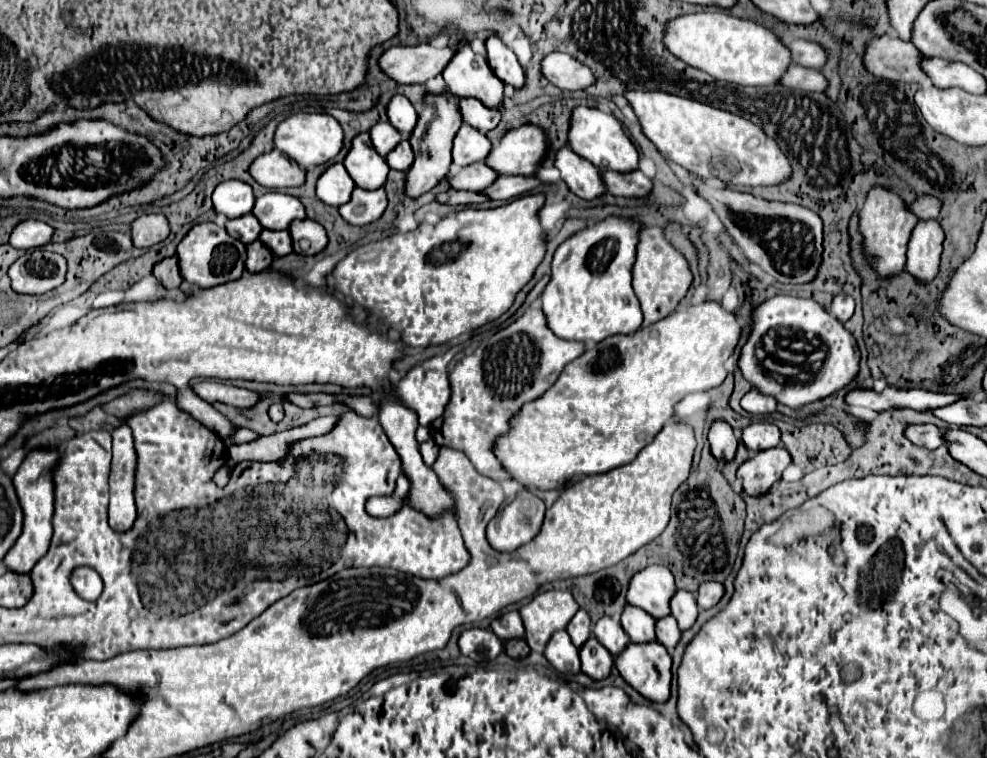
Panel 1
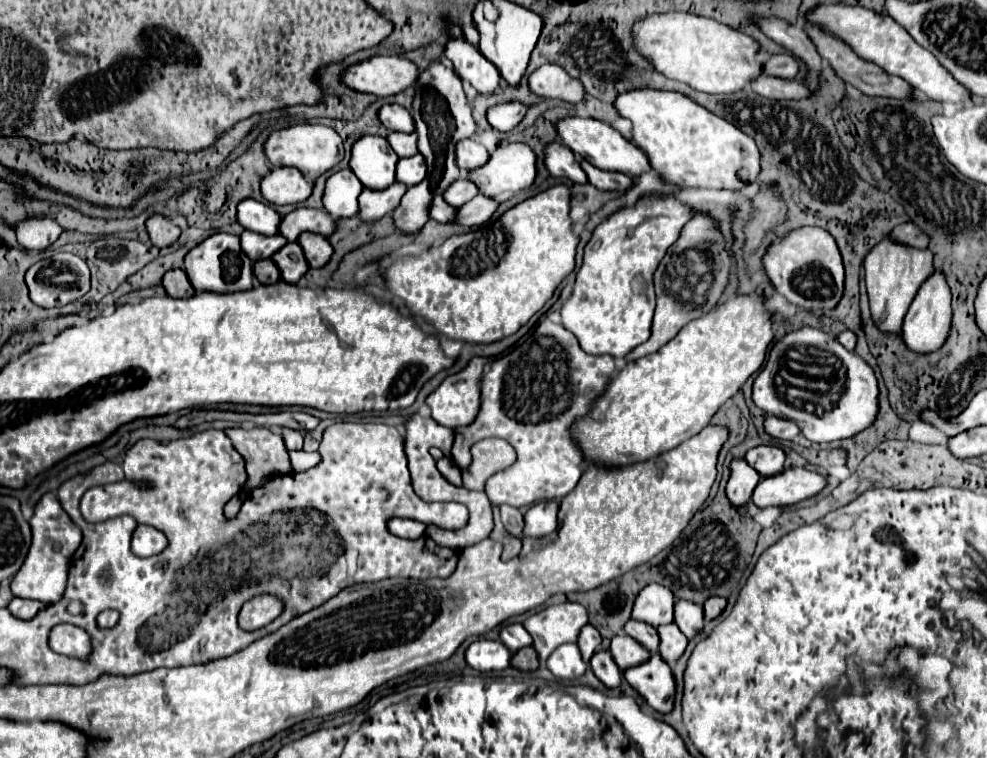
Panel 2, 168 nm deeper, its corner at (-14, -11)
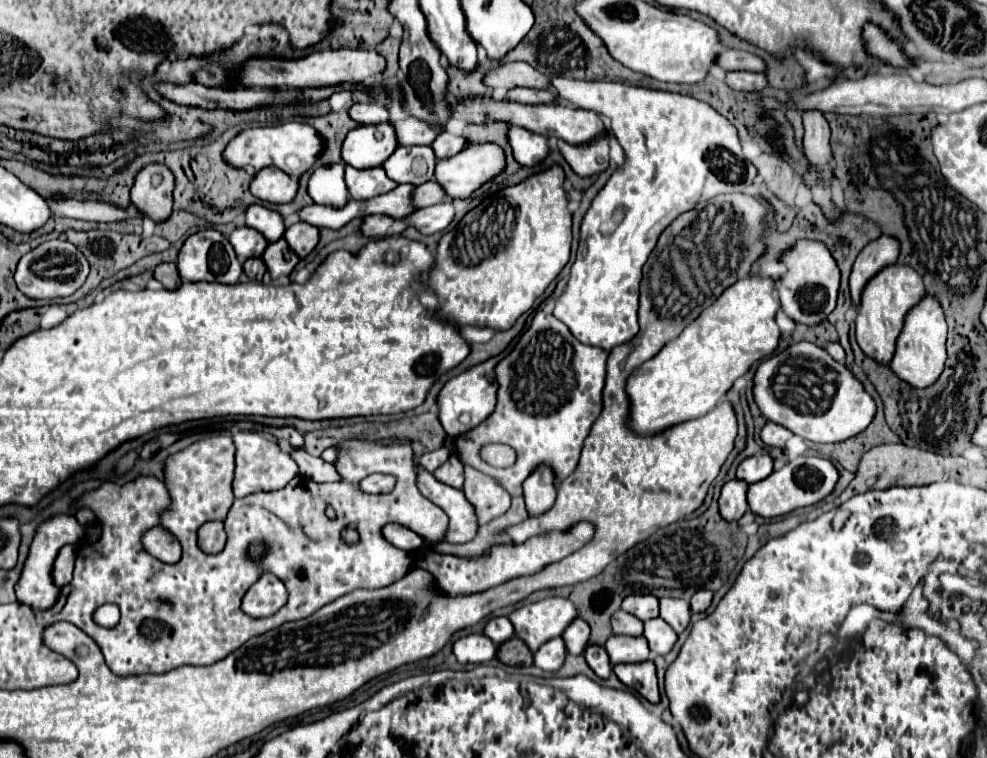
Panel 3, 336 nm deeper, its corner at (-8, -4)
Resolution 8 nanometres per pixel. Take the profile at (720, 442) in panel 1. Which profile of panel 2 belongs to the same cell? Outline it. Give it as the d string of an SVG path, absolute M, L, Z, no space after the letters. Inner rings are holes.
M733 460L731 464L731 478L727 482L727 498L735 508L745 506L751 500L755 486L759 484L759 474L745 464L745 460Z

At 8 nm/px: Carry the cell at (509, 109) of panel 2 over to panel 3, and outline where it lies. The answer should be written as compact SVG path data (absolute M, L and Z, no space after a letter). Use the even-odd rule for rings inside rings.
M513 89L507 91L505 99L515 103L525 103L525 105L539 105L539 103L553 103L555 93L541 91L541 89Z

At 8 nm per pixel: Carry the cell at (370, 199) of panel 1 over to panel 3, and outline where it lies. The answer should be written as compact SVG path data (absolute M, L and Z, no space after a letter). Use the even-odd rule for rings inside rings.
M347 165L345 183L351 193L351 199L357 199L357 201L373 199L373 197L389 193L389 191L393 191L393 187L397 187L397 183L393 183L393 179L389 179L385 175L383 167L359 171L359 169L353 169L351 165Z

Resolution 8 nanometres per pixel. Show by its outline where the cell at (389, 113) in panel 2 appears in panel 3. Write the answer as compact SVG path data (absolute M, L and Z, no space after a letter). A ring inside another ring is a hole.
M355 103L349 109L349 115L351 115L351 119L355 119L357 123L363 123L363 125L377 125L377 123L391 121L389 111L385 107L379 107L377 103Z

